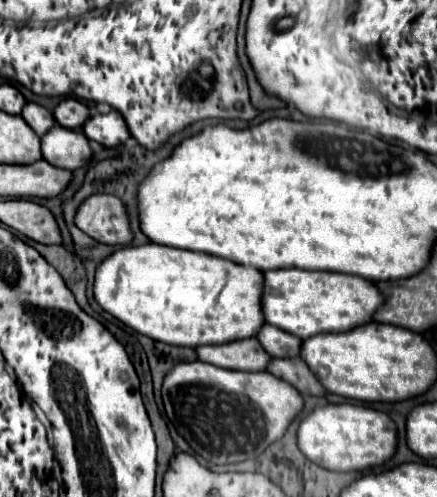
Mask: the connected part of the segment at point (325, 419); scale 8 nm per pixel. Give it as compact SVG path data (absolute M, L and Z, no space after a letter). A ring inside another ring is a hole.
M328 404L308 414L298 428L298 446L314 464L336 472L360 472L382 466L398 448L398 428L384 412L356 404Z

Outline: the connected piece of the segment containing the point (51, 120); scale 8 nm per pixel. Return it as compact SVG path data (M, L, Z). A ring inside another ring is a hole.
M26 104L22 118L28 122L28 126L38 134L44 136L48 132L48 128L52 128L56 124L56 118L52 116L52 112L48 112L46 108L38 106L38 104Z

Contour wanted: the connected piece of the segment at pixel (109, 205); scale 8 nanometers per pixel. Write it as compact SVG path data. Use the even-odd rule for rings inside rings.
M110 194L86 198L76 214L76 224L82 232L102 244L128 246L134 238L124 202Z

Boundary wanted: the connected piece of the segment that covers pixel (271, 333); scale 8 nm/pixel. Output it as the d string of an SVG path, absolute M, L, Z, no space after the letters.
M270 324L260 330L258 340L264 350L274 358L294 358L300 356L302 350L302 340L298 336L290 336L288 332L282 332L280 328Z

